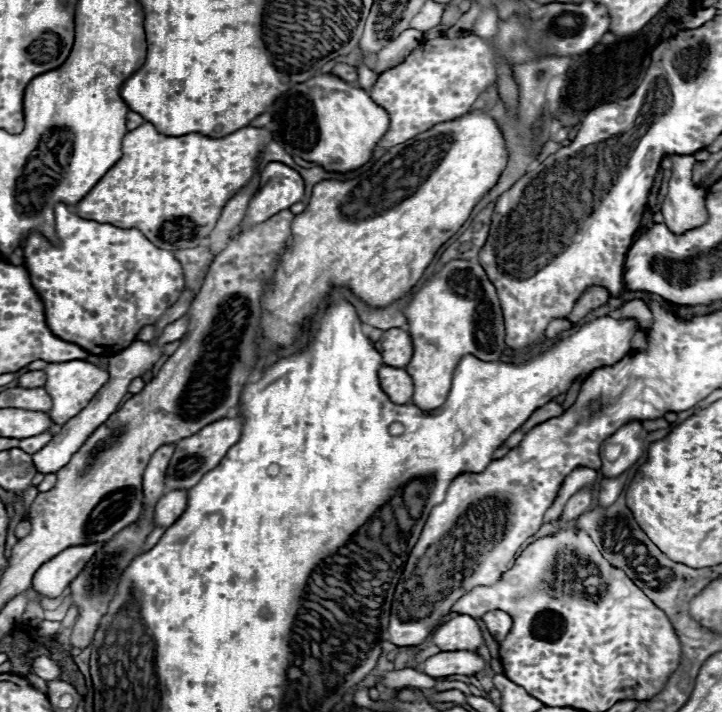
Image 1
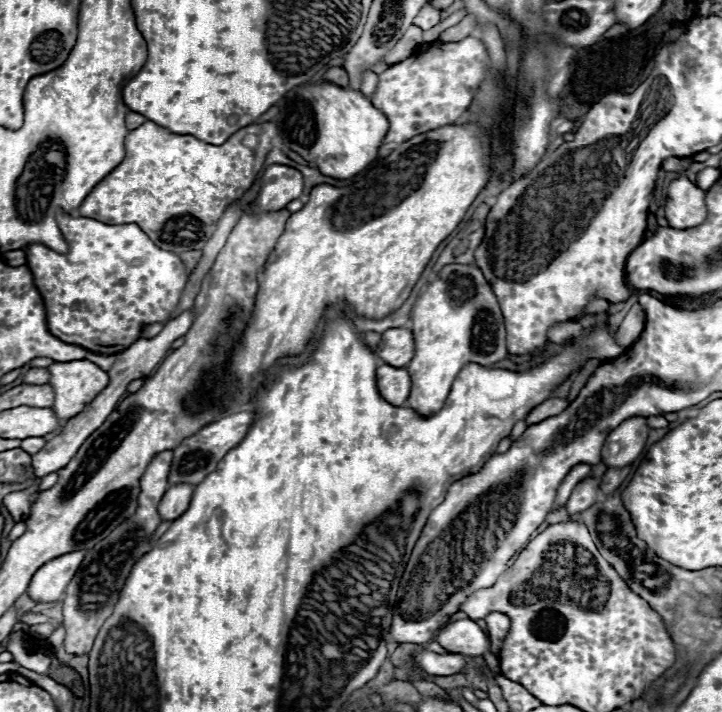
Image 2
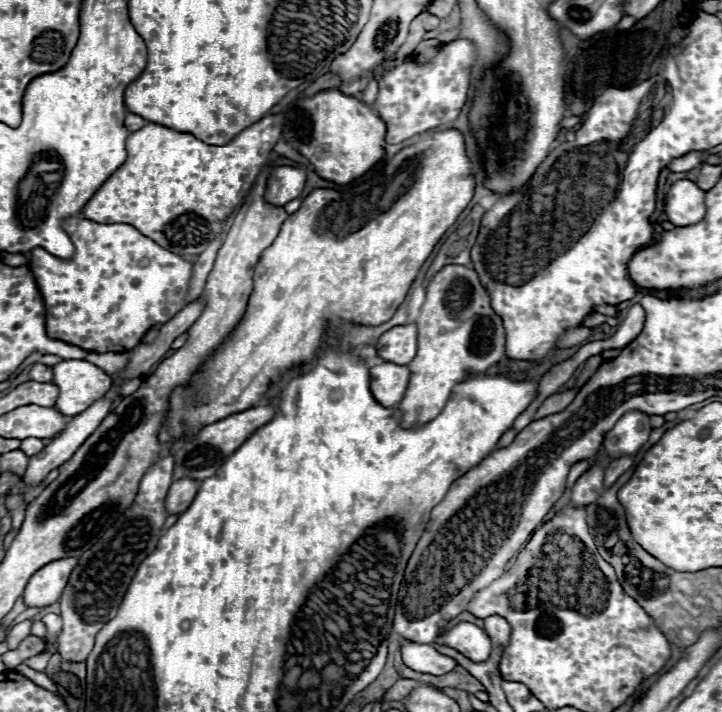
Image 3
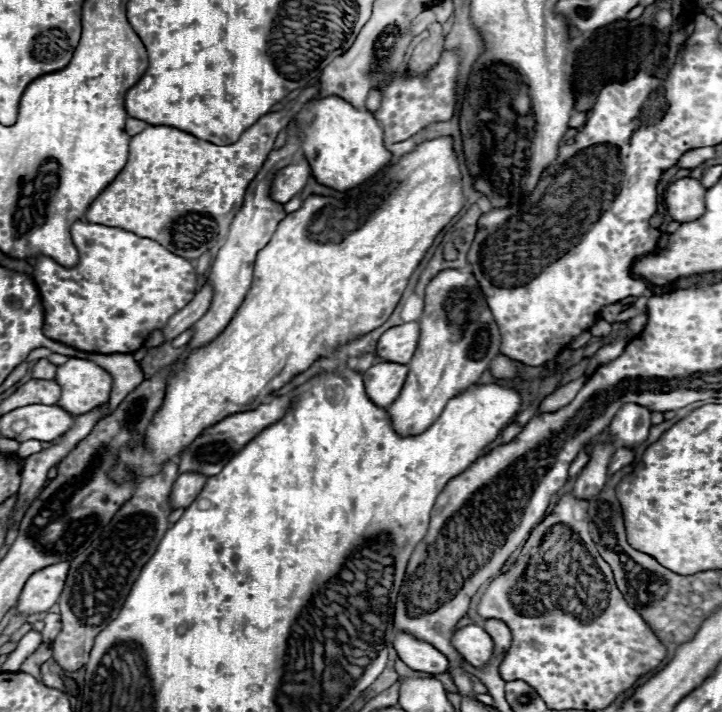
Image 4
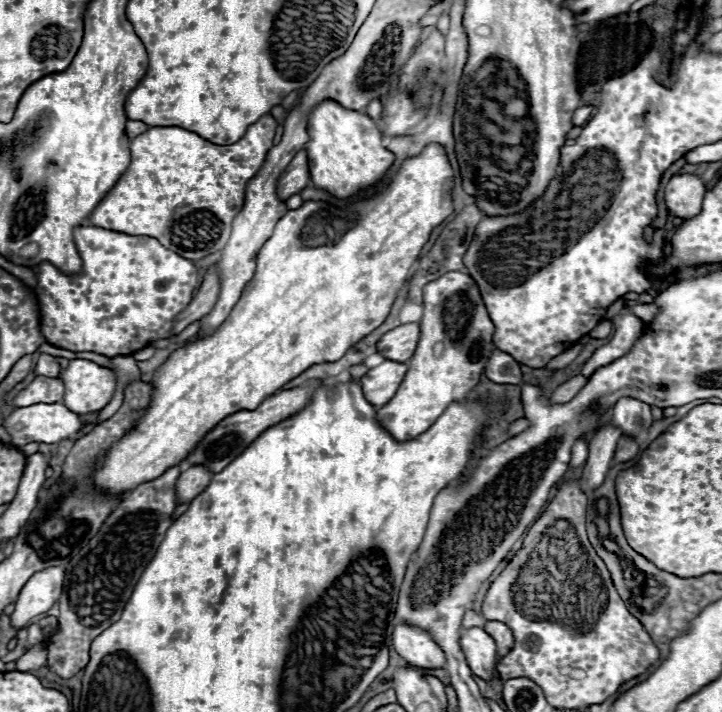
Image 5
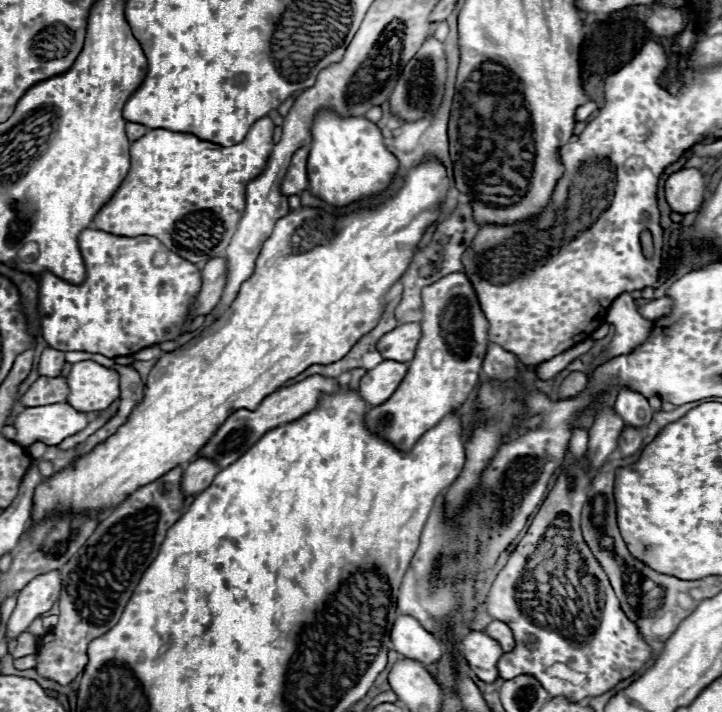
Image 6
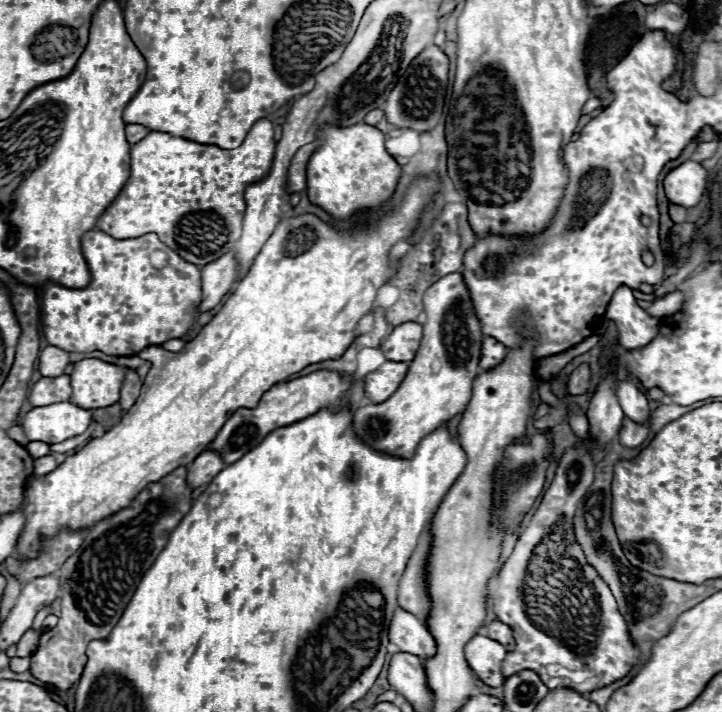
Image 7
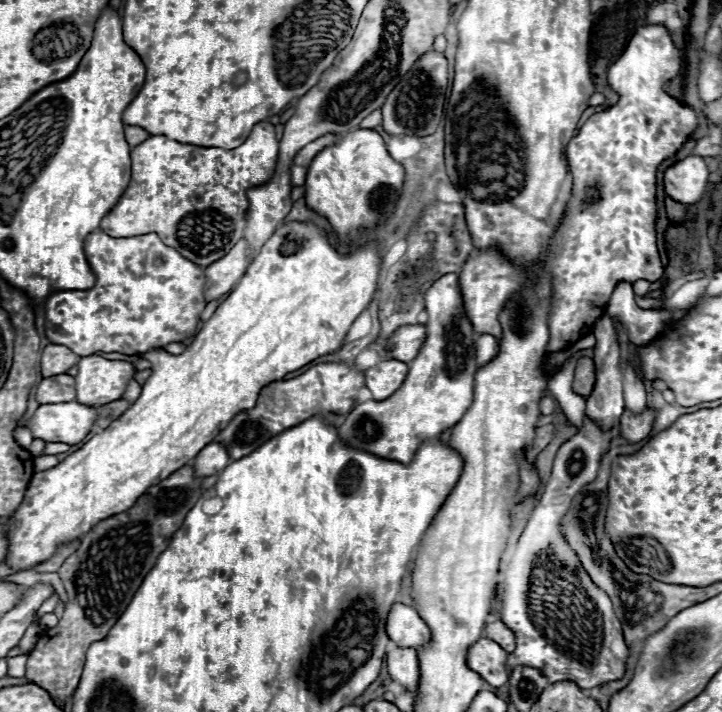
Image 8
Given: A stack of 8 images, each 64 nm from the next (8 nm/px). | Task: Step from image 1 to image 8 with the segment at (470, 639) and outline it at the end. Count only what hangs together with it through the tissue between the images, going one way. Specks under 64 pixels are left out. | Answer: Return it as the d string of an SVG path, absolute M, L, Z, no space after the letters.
M480 638L470 650L468 650L468 666L480 674L488 684L500 688L508 682L508 670L506 670L506 658L508 652L502 650L494 640Z

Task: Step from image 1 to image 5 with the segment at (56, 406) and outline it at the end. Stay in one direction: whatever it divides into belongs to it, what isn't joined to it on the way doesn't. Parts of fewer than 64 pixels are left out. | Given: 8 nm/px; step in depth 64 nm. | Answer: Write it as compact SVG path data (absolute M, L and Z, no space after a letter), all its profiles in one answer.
M70 360L70 366L66 370L62 370L60 378L66 386L64 404L76 414L88 414L88 412L102 410L116 392L116 374L90 360Z

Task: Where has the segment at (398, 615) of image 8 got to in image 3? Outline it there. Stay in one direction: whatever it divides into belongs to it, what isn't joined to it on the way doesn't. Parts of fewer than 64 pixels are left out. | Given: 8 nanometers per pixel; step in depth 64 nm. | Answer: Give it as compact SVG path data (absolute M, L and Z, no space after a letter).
M400 640L400 654L408 668L424 674L442 676L456 668L456 660L440 654L430 644L418 644L410 640Z

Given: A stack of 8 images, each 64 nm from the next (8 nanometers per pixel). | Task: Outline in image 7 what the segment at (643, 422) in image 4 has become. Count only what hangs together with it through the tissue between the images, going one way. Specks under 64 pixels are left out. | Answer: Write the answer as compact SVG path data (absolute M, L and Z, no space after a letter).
M626 376L620 382L618 398L620 398L620 406L622 406L624 414L630 420L634 420L634 422L646 422L646 418L650 418L646 394L638 388L638 384L636 384L636 380L632 376Z

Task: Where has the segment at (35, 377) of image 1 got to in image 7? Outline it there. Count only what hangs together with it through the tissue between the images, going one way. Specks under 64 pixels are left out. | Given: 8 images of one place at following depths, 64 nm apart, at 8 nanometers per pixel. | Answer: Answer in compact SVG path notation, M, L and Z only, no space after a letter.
M46 346L40 354L40 372L42 376L54 378L64 374L64 368L70 364L70 352L56 348L56 346Z

